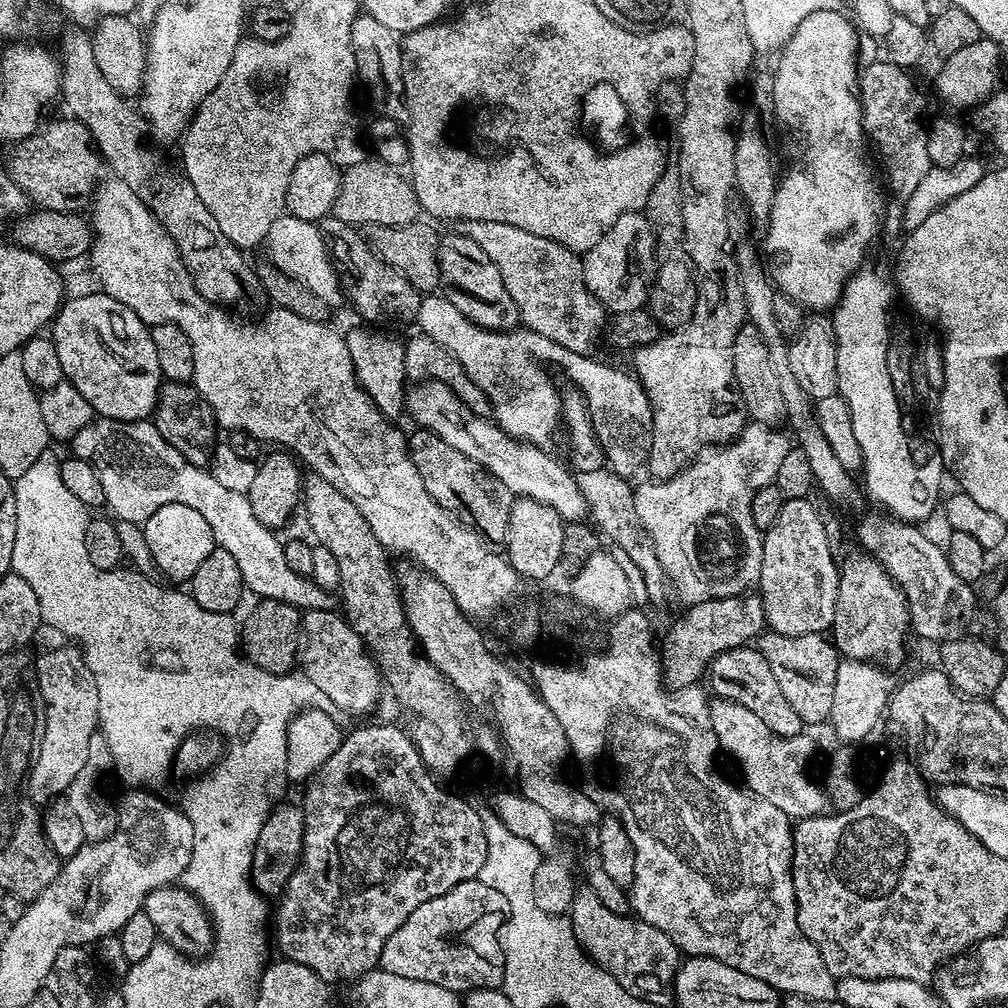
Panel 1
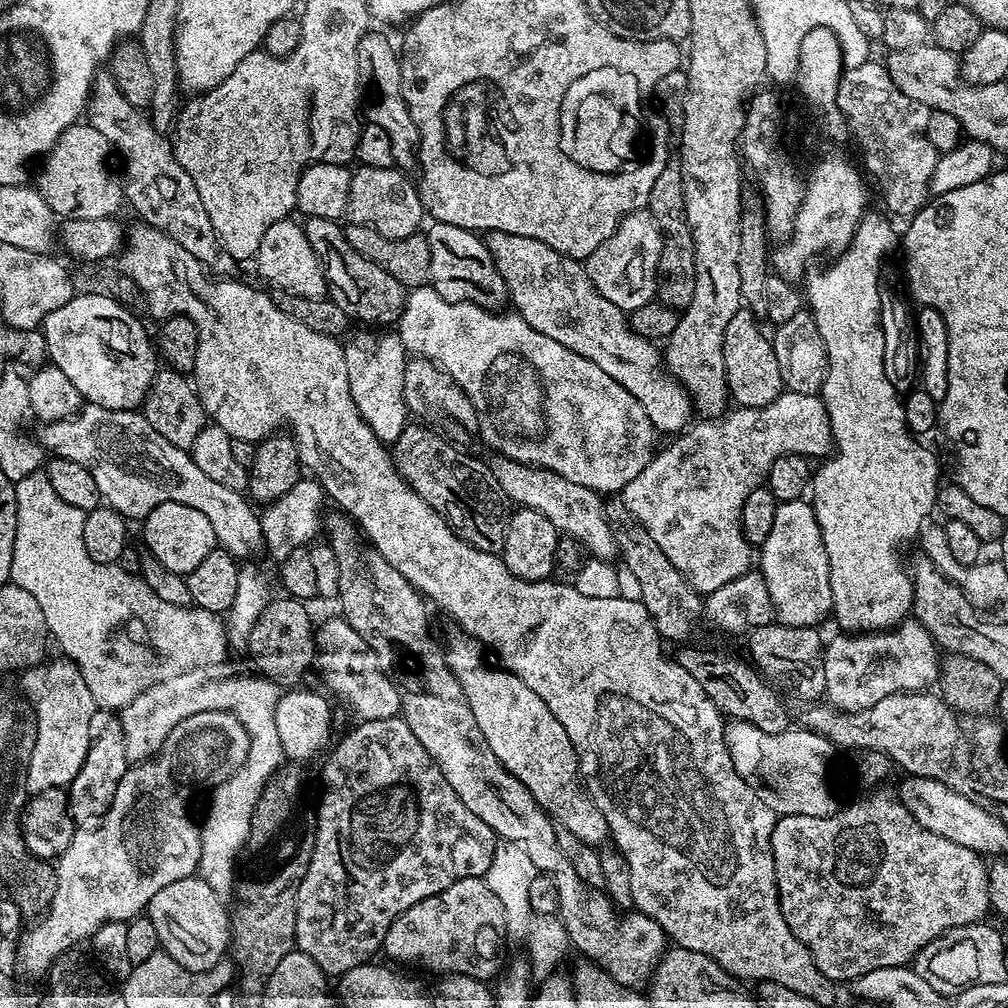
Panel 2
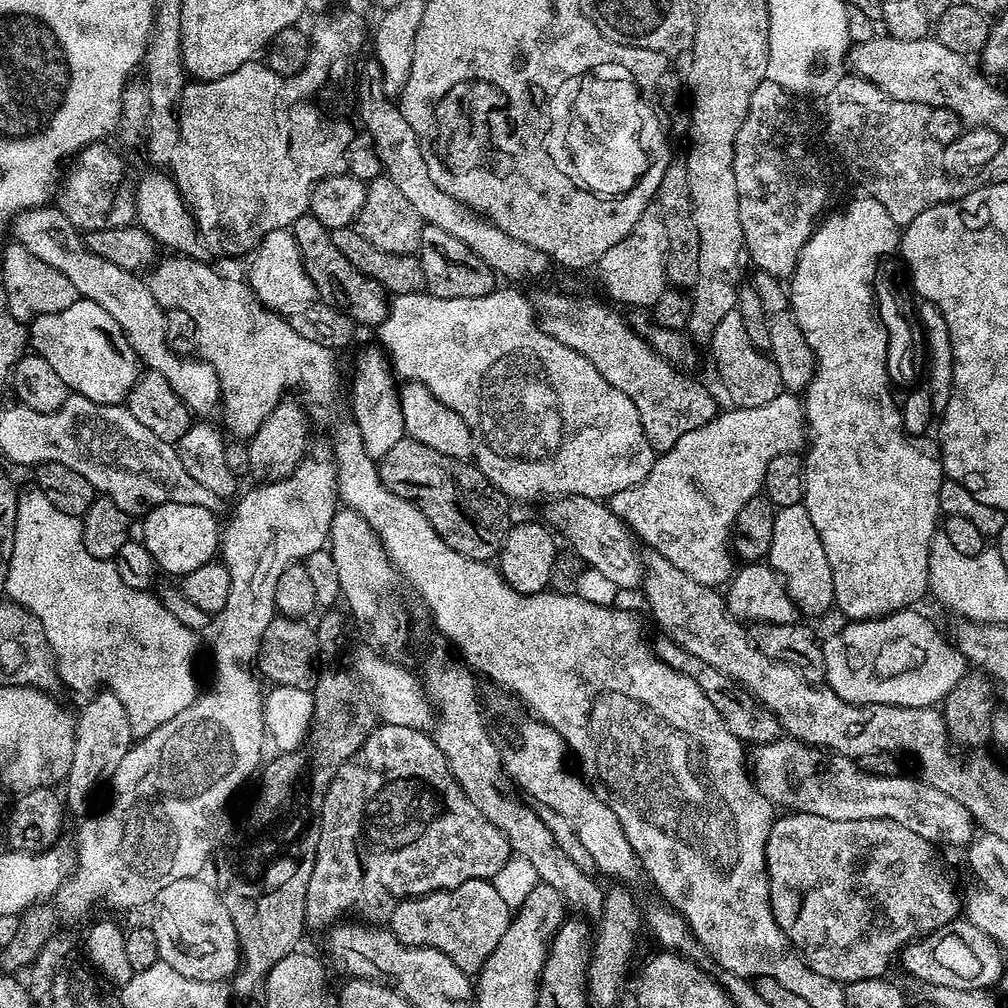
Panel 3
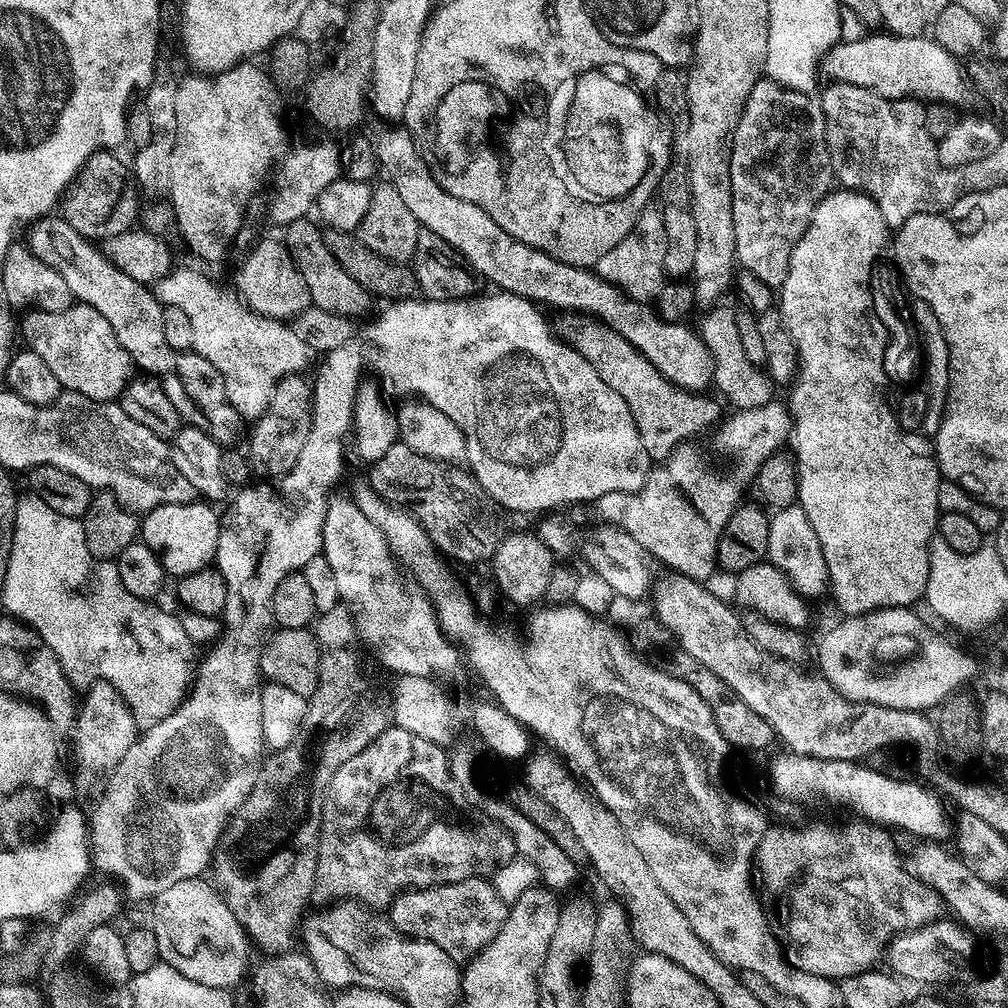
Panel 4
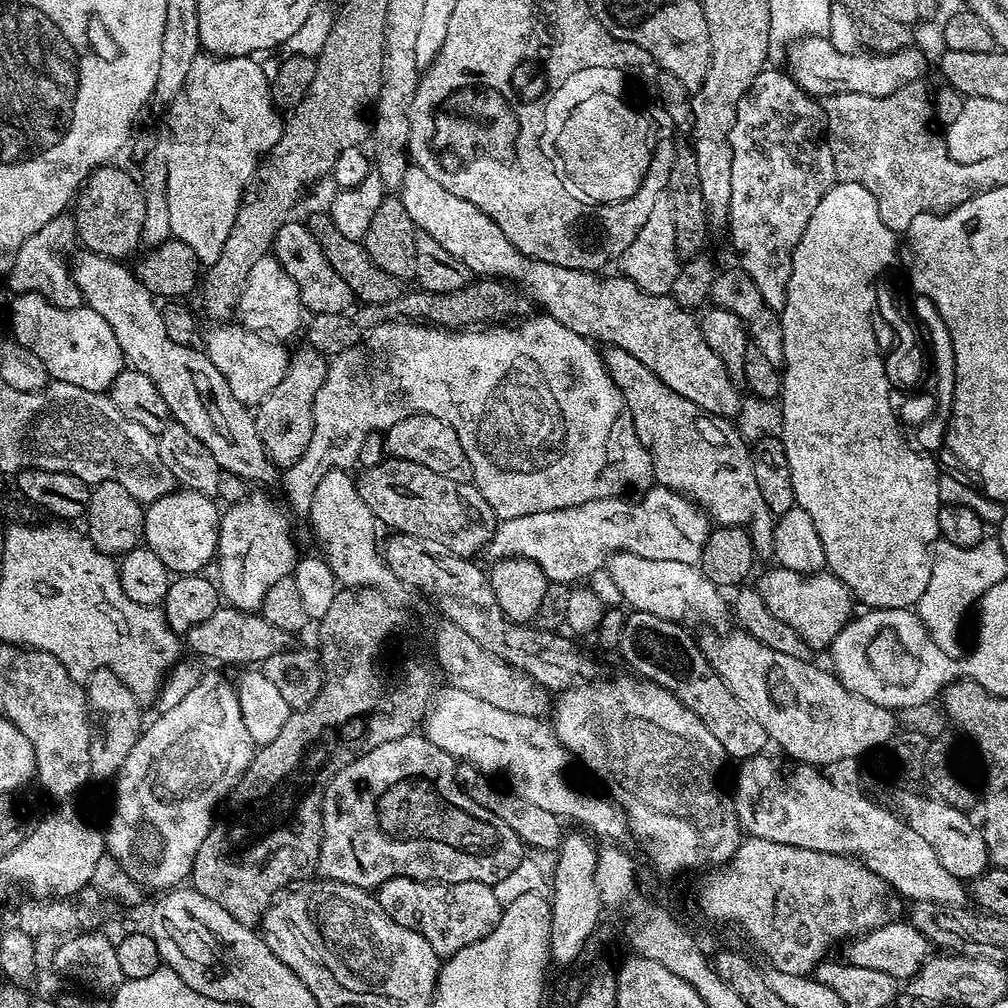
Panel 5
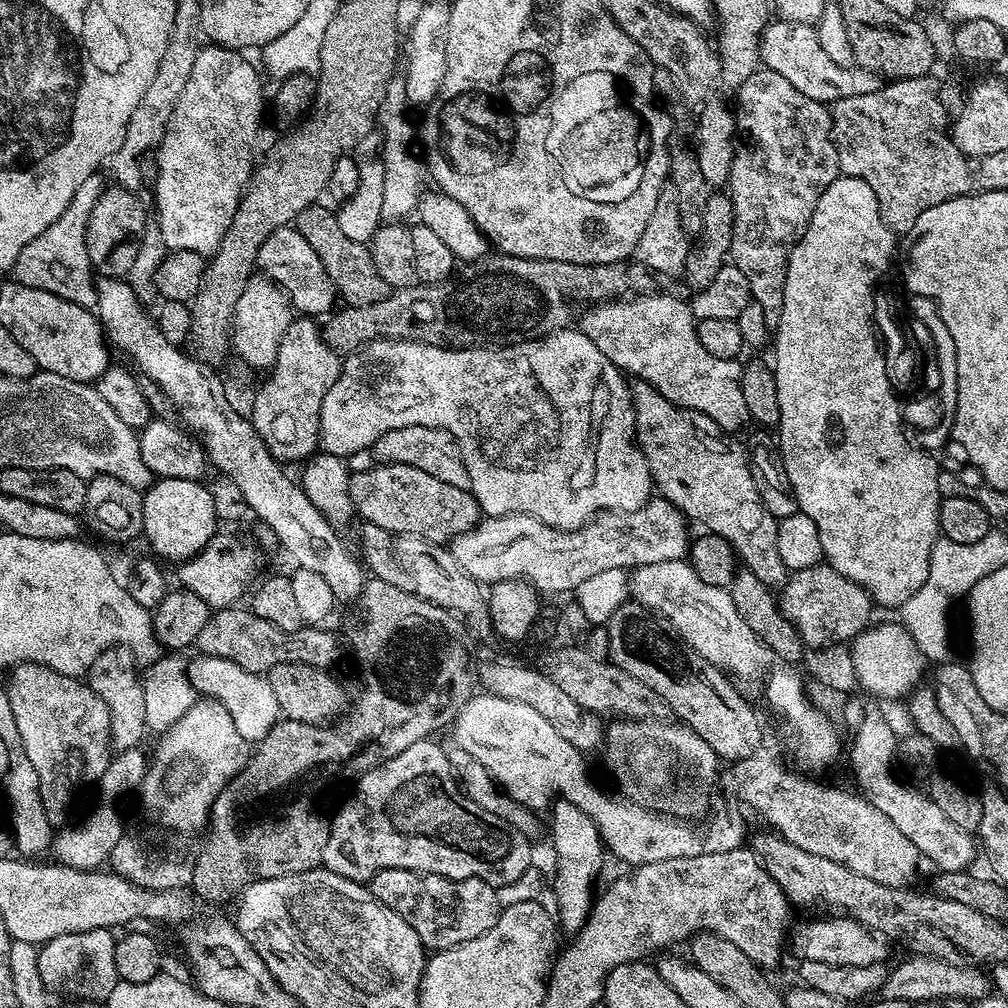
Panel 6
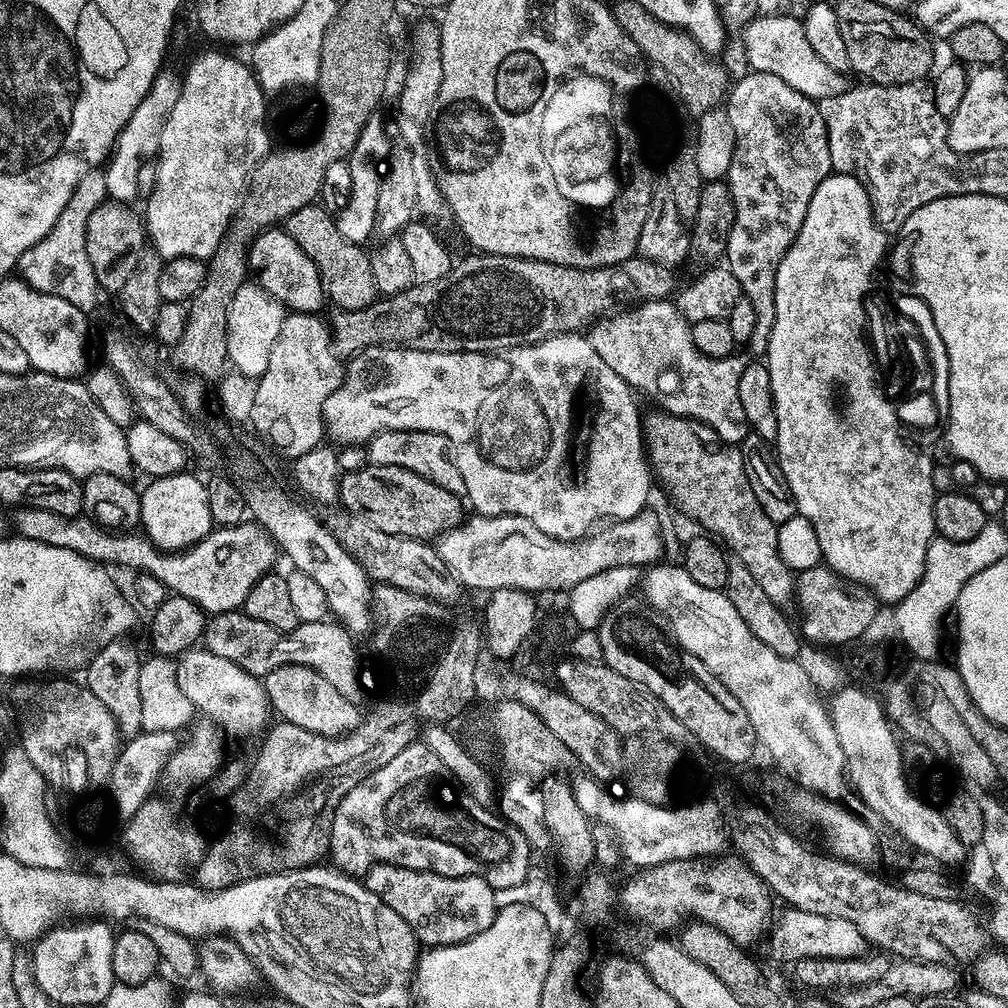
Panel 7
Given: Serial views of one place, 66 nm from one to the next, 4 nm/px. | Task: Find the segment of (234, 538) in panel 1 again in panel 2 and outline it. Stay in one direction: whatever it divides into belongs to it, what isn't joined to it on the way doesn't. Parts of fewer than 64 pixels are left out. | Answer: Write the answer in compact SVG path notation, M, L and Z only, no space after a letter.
M85 403L70 419L44 424L41 429L38 443L45 453L70 458L70 462L78 462L78 466L86 466L94 482L98 482L98 490L107 507L120 512L124 517L143 518L150 514L150 510L154 510L154 506L162 506L162 502L182 502L182 506L194 506L194 510L202 510L202 514L206 514L210 526L214 526L217 545L226 549L231 556L243 558L251 552L258 551L260 544L262 548L258 512L246 499L245 493L236 492L234 489L211 481L195 465L185 449L166 442L166 438L162 438L162 434L158 434L158 430L154 430L154 426L150 426L150 422L146 422L146 418L139 411L106 410L97 404Z

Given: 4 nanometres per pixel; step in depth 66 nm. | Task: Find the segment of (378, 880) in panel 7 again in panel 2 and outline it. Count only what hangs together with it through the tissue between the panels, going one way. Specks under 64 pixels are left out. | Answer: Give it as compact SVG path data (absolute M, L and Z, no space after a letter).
M471 876L454 882L454 886L450 886L445 892L419 900L417 904L410 906L410 910L394 918L394 922L386 930L382 952L400 964L421 964L432 972L440 972L439 974L469 976L475 980L488 982L491 981L492 975L495 977L501 971L500 943L503 940L506 940L506 929L502 902L498 902L498 894L490 890L487 882Z

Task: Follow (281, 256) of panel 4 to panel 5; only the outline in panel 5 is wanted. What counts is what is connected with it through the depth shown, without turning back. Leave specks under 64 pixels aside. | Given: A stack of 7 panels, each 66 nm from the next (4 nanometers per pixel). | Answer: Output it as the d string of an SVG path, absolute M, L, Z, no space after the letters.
M269 254L254 262L246 278L246 290L242 290L238 320L251 332L277 342L288 342L299 328L301 331L306 320L304 303L300 300L298 286L294 286L294 280L290 278L290 274L286 274L286 270L282 270L275 256Z

